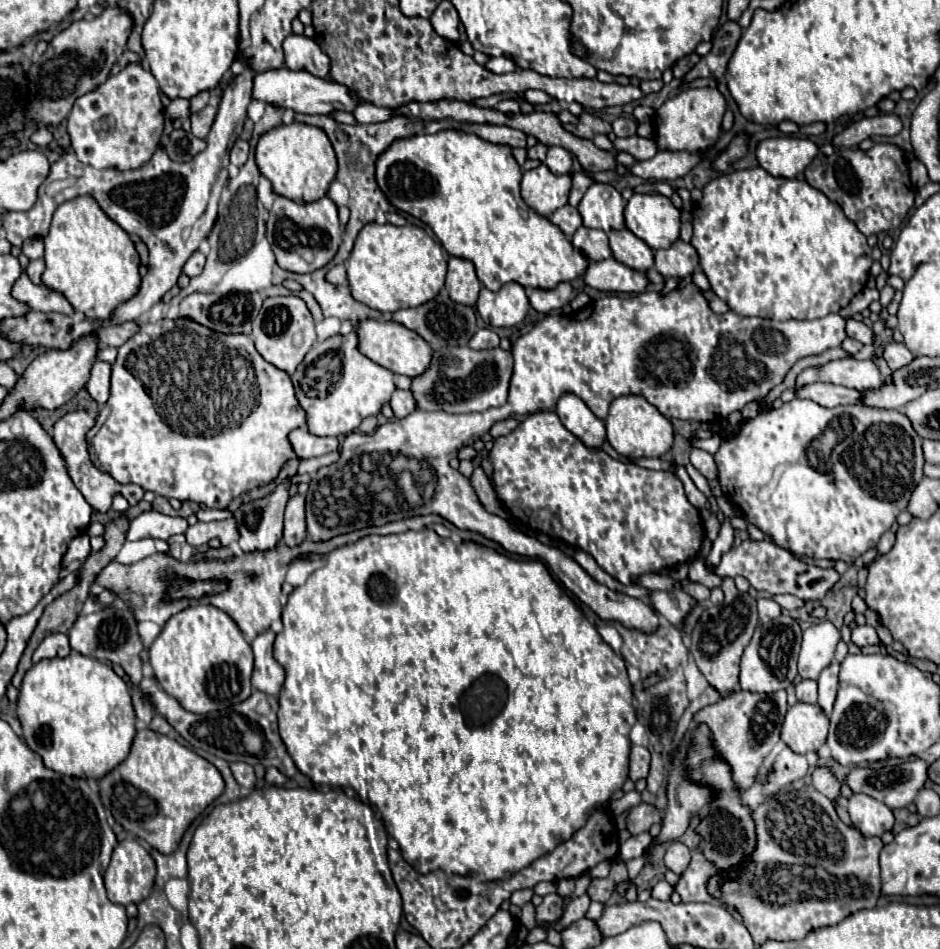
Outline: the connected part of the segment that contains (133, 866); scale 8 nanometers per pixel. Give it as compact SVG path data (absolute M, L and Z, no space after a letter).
M125 839L115 847L103 879L109 901L119 905L139 903L153 889L155 861L137 841Z

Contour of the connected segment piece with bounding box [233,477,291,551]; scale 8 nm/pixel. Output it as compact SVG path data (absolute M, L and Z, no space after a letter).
M291 477L279 483L267 497L243 503L233 511L239 523L239 547L243 551L273 549L283 537L283 511L289 499Z

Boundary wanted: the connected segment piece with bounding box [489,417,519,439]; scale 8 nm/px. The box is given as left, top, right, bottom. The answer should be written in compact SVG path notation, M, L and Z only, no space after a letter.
M509 417L509 419L503 419L503 421L497 421L497 423L491 427L489 435L491 435L493 439L497 439L497 437L501 437L501 435L507 435L507 433L511 433L511 431L513 431L517 425L519 425L519 421L517 421L517 419L513 419L513 417Z

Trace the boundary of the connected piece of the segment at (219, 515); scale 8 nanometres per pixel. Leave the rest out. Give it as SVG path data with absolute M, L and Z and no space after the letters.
M200 509L196 513L197 518L202 522L222 521L232 517L232 512L218 509Z

